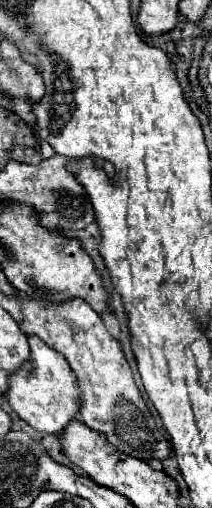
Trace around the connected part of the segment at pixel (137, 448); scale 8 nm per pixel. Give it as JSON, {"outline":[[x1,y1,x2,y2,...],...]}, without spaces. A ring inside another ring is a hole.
{"outline":[[31,297,21,299,21,309,23,309,23,325,21,329,31,335,39,335,51,349,59,351,67,361,69,367,75,371,81,387,81,413,79,421,83,421,87,427,93,431,99,431,107,437,107,441,117,447,119,451,139,457,139,459,169,459,173,455,171,441,167,439,165,433,155,433,155,419,147,407,147,403,141,397,139,387,135,385,131,367,125,359,125,353,121,345,111,337,111,333,105,329,101,317,83,301,83,299,71,299,59,305,45,305,43,301,35,301]]}

